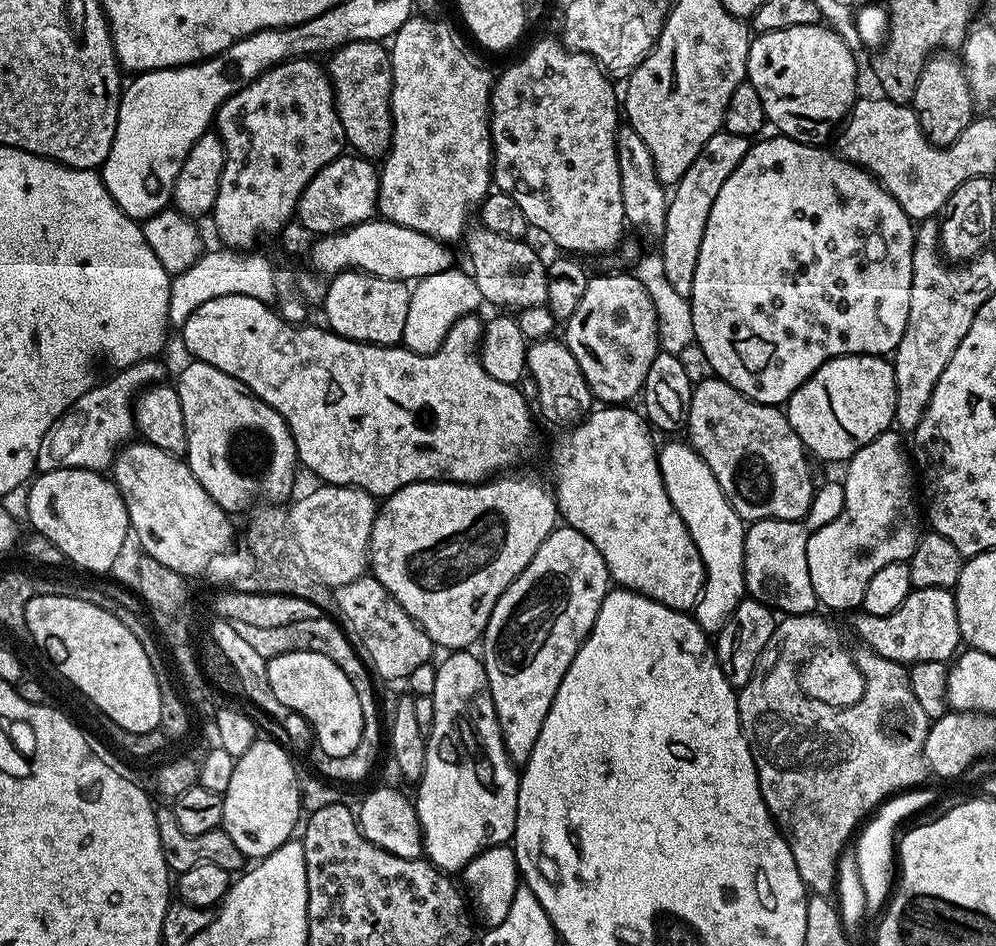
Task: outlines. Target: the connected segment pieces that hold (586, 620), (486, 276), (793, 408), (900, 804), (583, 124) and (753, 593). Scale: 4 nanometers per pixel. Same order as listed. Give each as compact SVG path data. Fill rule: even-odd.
M557 526L546 542L538 546L538 554L534 554L530 566L526 566L526 570L510 582L502 598L498 598L482 637L482 659L504 745L513 764L522 766L530 758L530 750L534 750L534 742L538 742L538 730L542 730L542 722L546 722L546 714L550 714L554 694L558 694L558 686L562 686L562 678L566 678L574 654L578 654L584 640L592 633L598 610L609 591L608 567L602 554L598 554L598 546L594 546L586 534L578 534L578 530Z
M472 226L465 231L462 237L462 244L465 244L468 247L468 260L472 265L470 265L470 271L472 273L472 277L474 278L474 282L478 282L478 290L480 291L480 299L483 301L485 305L487 304L497 304L497 309L500 310L519 310L521 308L534 308L540 305L547 305L548 302L548 270L545 264L545 261L540 261L540 256L535 252L534 249L528 245L529 241L527 239L521 238L519 240L515 240L514 238L510 238L506 234L498 234L494 230L490 230L489 228L483 226Z
M839 356L833 360L826 361L808 381L802 386L798 386L798 390L794 390L794 394L789 398L786 405L786 415L790 426L794 430L794 434L798 434L798 438L804 443L805 449L815 459L817 456L820 460L841 460L841 462L847 462L852 459L854 453L862 450L862 446L866 446L866 442L878 438L878 434L889 431L893 427L896 419L896 375L892 366L893 361L884 356Z
M917 786L898 792L896 795L888 797L875 812L871 813L870 819L859 829L854 840L854 848L856 844L854 863L858 870L858 882L862 882L862 894L866 894L866 909L869 913L876 911L879 913L887 905L894 891L894 869L898 864L898 831L896 832L896 827L907 816L922 811L927 804L932 804L935 800L936 796L928 789L928 786Z
M559 39L556 40L540 40L528 53L525 54L521 60L516 60L508 69L505 70L501 76L497 75L495 77L492 86L492 102L490 105L490 127L492 130L492 174L494 177L494 184L497 189L501 192L508 192L510 198L514 198L514 202L518 202L518 206L522 210L522 214L526 214L529 225L533 229L536 228L540 232L545 232L554 243L560 248L565 248L565 253L568 254L580 254L576 252L608 252L611 250L619 249L622 241L625 239L626 233L624 233L624 228L626 229L626 221L624 219L624 207L622 206L622 178L618 174L618 154L616 153L616 129L618 127L618 121L616 121L616 112L618 116L618 92L612 89L612 84L610 81L609 73L605 72L601 68L600 63L596 61L594 56L587 56L581 52L571 52L569 48L564 47L563 43Z
M754 520L744 533L744 587L747 595L789 616L815 613L818 601L806 558L809 529L799 520Z

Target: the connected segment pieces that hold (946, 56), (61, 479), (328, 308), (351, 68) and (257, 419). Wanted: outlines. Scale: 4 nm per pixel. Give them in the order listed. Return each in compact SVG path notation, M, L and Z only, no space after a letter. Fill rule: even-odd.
M940 50L929 56L924 64L922 74L916 83L916 89L910 101L910 107L916 112L918 122L932 144L953 144L954 141L970 126L974 118L972 90L968 85L968 73L963 63L956 60L951 51Z
M63 468L39 473L27 485L28 520L35 531L42 533L60 551L65 561L73 560L88 572L108 572L116 564L124 543L130 540L128 511L122 494L104 472L91 472L85 468Z
M340 272L327 281L322 292L327 327L342 338L363 344L396 346L404 339L411 287L403 280L378 278L365 272Z
M379 40L350 42L327 57L326 71L336 96L347 147L357 156L383 158L392 147L392 58Z
M193 359L191 362L192 364L188 364L185 366L184 369L180 372L180 377L177 380L174 380L174 387L176 389L176 393L178 394L178 398L182 402L182 418L186 418L186 442L188 443L188 450L186 453L186 459L188 465L190 466L190 470L194 474L194 478L198 478L198 482L202 482L202 490L206 490L206 494L210 494L210 498L214 498L214 502L217 504L219 508L224 509L225 512L229 514L235 514L235 512L240 512L243 508L248 507L250 504L254 503L255 500L262 500L258 502L280 502L276 500L284 500L287 501L289 497L293 495L292 487L296 484L296 468L298 469L298 461L296 458L296 447L294 446L294 438L290 434L290 430L286 426L286 422L284 419L273 410L266 402L262 402L257 396L253 396L251 390L245 386L242 382L238 382L238 378L230 378L230 374L222 374L222 370L218 370L218 366L210 366L206 362L202 362L198 359Z

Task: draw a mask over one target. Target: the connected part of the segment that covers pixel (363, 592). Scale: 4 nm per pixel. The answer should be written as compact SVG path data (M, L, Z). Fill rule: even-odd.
M365 574L354 578L354 582L346 582L346 586L334 589L334 595L335 611L340 612L341 616L339 619L347 625L353 637L361 636L361 640L358 640L359 651L379 679L381 676L384 680L407 681L410 670L433 659L432 639L424 633L422 626L414 622L414 618L410 618L410 614L406 614L406 610L402 610L400 603L375 576Z

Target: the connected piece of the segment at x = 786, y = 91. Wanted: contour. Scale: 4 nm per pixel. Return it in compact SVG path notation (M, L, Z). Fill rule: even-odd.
M790 26L790 30L759 33L752 40L746 80L758 90L766 121L779 135L816 144L847 117L858 99L856 60L846 42L829 26Z

